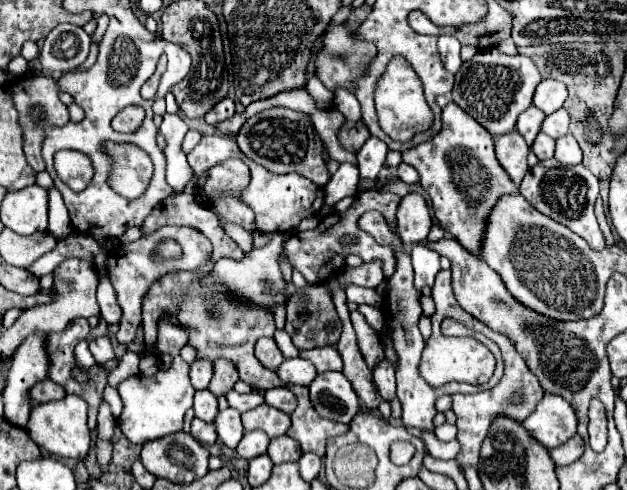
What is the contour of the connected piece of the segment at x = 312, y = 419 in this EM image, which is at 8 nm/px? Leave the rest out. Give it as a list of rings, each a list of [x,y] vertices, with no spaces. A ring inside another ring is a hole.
[[[286,385],[297,397],[297,407],[290,415],[292,426],[288,428],[288,436],[300,442],[302,452],[314,452],[320,458],[326,454],[326,440],[330,436],[342,436],[348,432],[346,424],[332,422],[320,418],[310,402],[308,387],[301,385]]]

